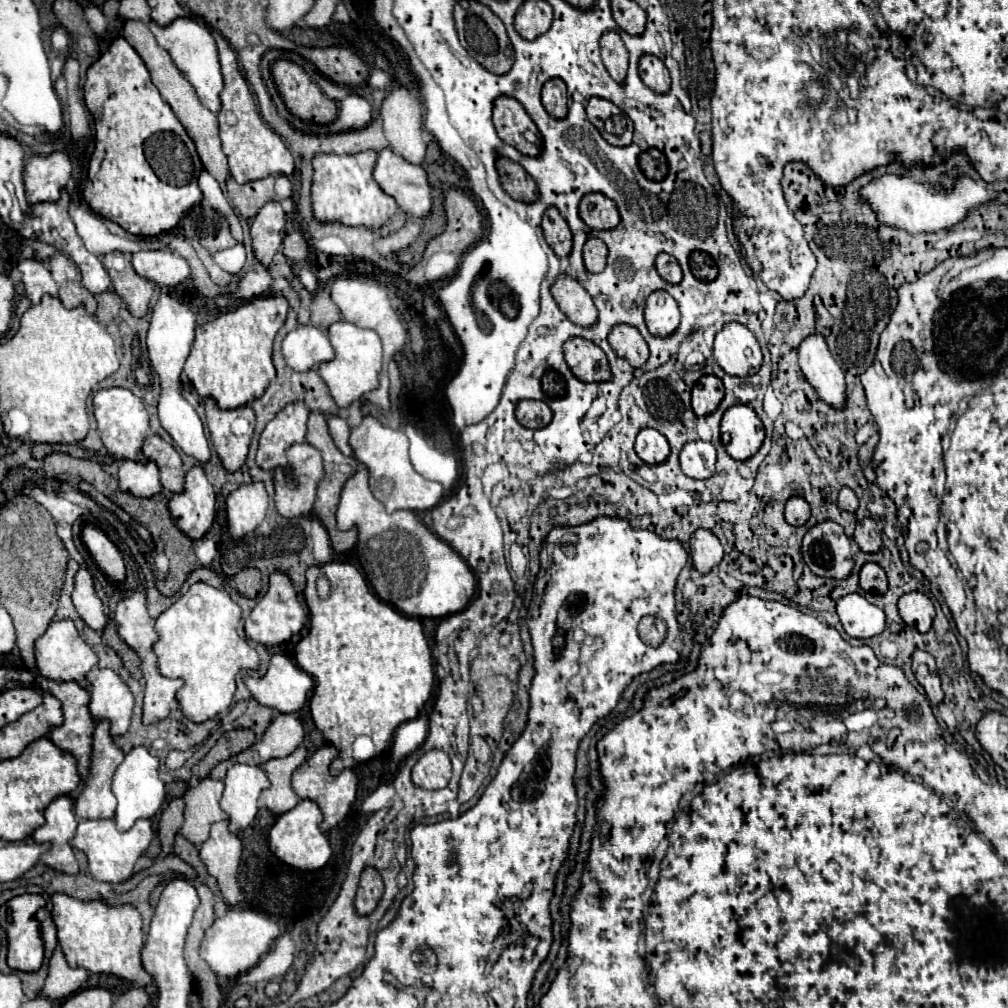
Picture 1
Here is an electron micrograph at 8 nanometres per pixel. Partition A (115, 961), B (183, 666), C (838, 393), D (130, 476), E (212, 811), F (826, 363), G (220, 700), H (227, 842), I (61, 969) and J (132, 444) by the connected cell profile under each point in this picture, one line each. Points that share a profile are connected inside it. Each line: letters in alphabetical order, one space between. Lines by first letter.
A
B G
C F
D
E
H
I
J

